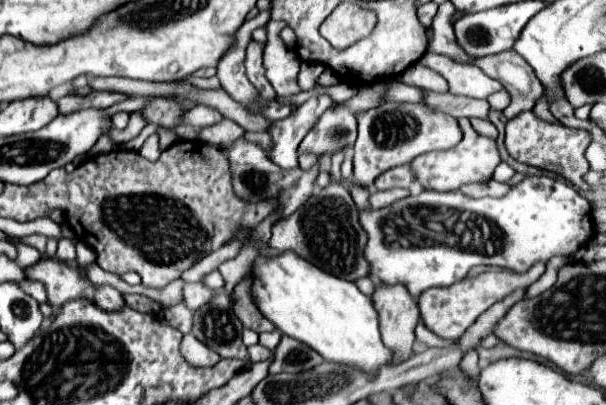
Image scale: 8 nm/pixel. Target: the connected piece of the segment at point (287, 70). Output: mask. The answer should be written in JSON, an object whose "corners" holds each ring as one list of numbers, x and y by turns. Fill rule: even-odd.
{"corners":[[285,22,267,23,267,41,263,54,263,64,266,64,266,76,270,78,278,96,294,96,300,90,298,73,301,60,298,54,284,46,280,38,280,30,287,26]]}

